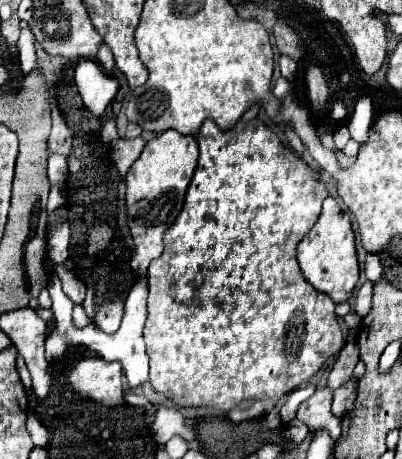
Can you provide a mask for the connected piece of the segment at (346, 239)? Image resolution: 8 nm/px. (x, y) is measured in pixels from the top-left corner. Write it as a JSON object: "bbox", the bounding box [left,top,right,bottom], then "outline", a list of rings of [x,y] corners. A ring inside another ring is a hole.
{"bbox":[297,197,359,303],"outline":[[[333,197],[323,201],[321,215],[313,229],[297,245],[297,261],[303,277],[321,293],[329,295],[335,303],[343,303],[353,295],[353,289],[359,281],[359,263],[355,253],[355,235],[351,229],[351,219],[337,205]]]}

